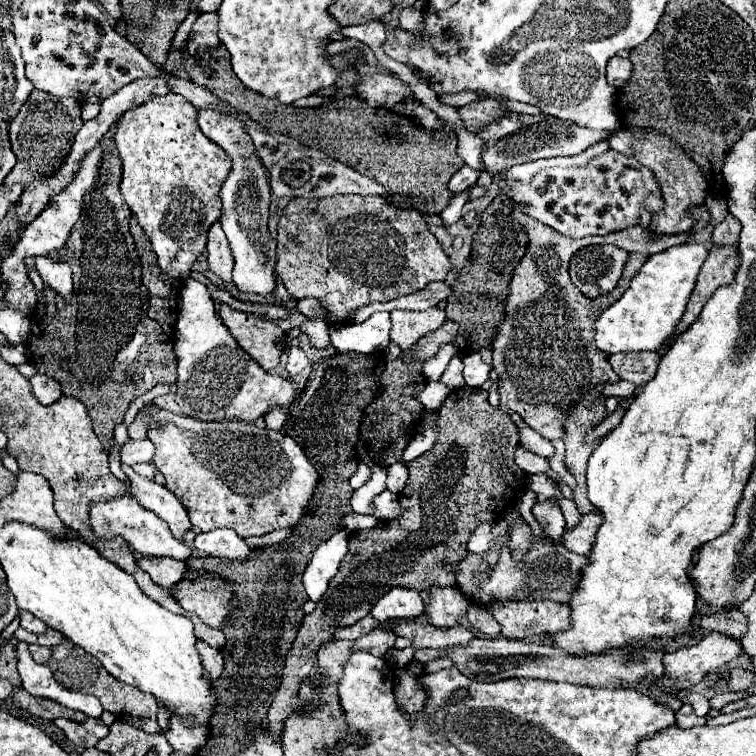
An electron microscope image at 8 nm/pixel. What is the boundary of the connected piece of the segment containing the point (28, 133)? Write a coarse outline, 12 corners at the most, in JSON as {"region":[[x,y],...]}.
{"region":[[33,90],[11,120],[17,164],[25,186],[69,156],[81,104]]}

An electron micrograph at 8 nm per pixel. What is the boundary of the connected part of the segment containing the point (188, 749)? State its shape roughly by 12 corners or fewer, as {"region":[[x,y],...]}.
{"region":[[173,714],[165,735],[173,750],[195,755],[207,742],[205,724],[187,726]]}

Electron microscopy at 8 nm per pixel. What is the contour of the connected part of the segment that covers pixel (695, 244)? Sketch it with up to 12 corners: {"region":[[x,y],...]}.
{"region":[[705,204],[687,244],[649,256],[597,320],[607,354],[673,338],[715,228]]}

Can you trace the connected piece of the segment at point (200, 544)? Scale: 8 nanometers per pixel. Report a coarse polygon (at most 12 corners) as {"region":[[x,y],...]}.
{"region":[[229,528],[199,534],[207,556],[245,560],[249,546]]}

